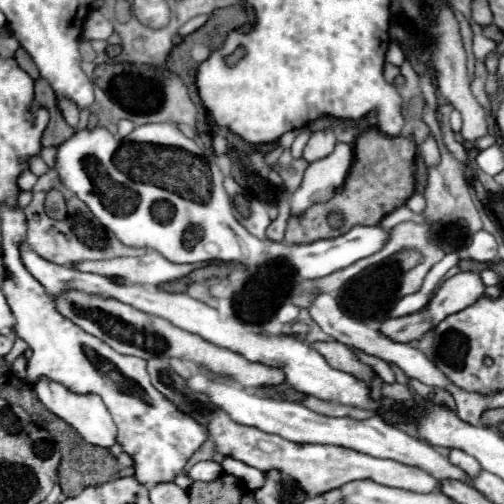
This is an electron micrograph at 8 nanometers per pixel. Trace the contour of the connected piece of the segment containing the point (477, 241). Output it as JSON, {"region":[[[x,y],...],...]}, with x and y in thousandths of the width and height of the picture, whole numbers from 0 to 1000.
{"region":[[[952,456],[937,468],[937,480],[929,488],[929,508],[937,516],[948,516],[948,520],[980,520],[984,516],[984,504],[988,504],[988,480],[984,472],[964,460],[964,456]]]}

